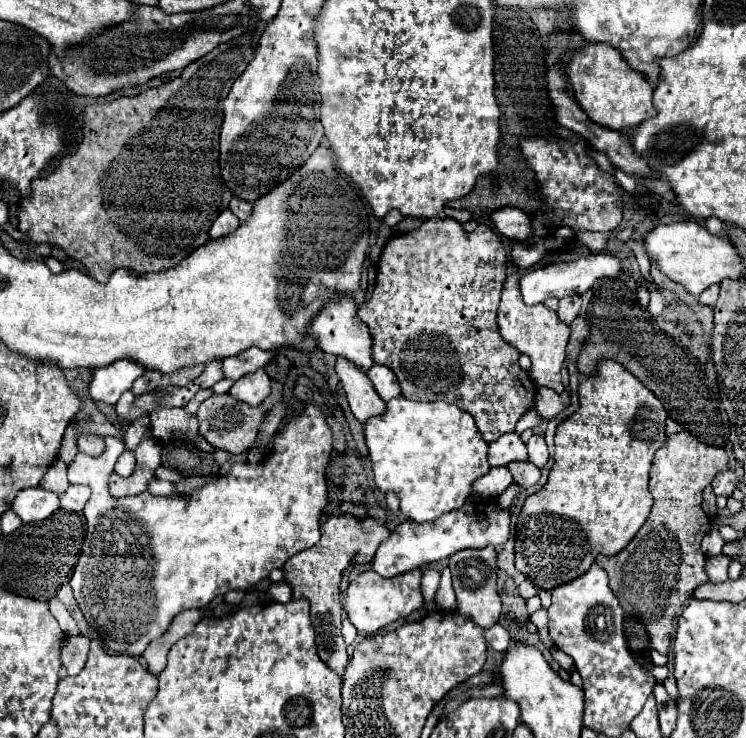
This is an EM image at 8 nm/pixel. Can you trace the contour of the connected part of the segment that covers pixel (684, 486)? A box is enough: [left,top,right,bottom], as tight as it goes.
[596,431,728,655]

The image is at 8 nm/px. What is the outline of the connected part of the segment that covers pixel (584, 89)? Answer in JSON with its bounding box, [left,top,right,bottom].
[566,43,656,129]

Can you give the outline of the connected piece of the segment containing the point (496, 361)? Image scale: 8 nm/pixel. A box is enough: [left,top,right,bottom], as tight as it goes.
[358,219,536,443]

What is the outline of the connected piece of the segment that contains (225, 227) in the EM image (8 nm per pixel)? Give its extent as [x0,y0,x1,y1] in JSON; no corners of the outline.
[208,209,238,239]

